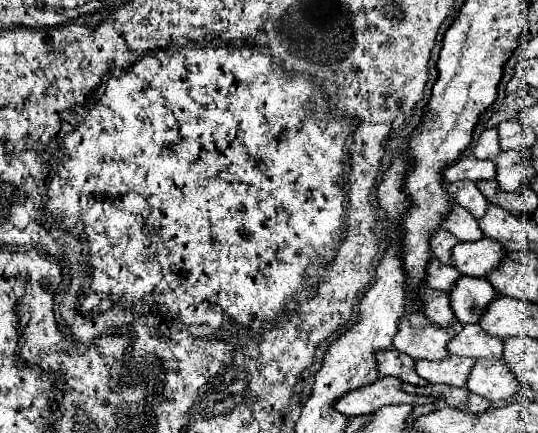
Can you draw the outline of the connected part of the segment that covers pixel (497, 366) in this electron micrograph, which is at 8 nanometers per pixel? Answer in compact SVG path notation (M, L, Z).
M480 358L474 362L474 368L470 370L466 388L490 402L496 402L516 394L520 384L512 376L512 372L508 372L504 360Z

